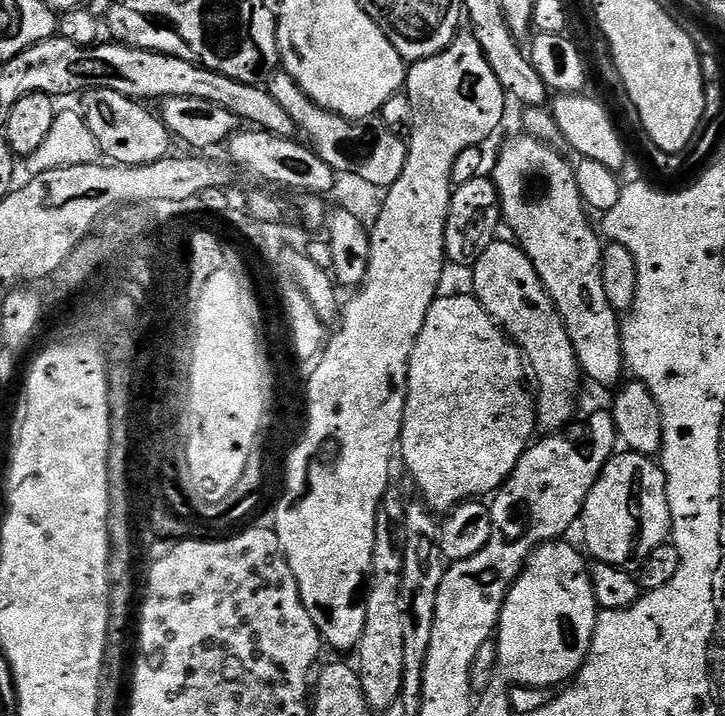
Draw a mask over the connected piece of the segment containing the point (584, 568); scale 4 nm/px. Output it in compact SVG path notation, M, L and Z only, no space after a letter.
M561 538L550 544L542 544L532 553L520 571L520 577L512 584L500 611L500 623L494 636L496 659L499 671L513 685L552 690L555 684L563 685L571 681L588 657L598 615L592 573L585 553L566 541L567 539Z

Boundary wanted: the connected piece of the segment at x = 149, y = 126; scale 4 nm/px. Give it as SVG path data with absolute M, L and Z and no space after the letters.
M89 88L83 93L84 108L82 115L86 126L98 138L101 153L109 161L120 166L137 168L143 164L153 164L163 160L173 151L174 137L164 125L163 120L151 107L141 101L133 100L131 96L123 96L109 88Z

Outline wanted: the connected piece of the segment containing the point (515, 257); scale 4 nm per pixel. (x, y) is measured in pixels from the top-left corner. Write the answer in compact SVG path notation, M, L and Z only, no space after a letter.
M497 238L493 244L486 246L482 258L471 265L473 293L492 320L523 352L535 383L536 380L540 383L536 401L537 425L541 429L545 428L545 433L551 434L573 423L577 415L576 395L580 392L582 371L570 342L570 334L566 334L566 326L550 294L538 278L538 270L534 270L532 260L523 248L508 240Z

